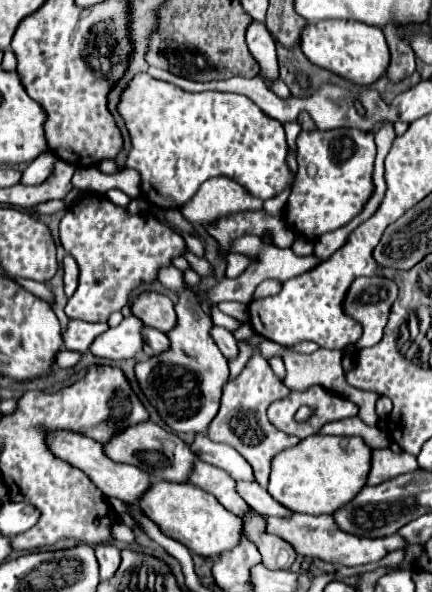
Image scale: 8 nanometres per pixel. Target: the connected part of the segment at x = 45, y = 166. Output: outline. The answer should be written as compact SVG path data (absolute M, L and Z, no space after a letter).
M52 152L40 154L34 162L30 162L30 164L22 170L20 184L38 184L38 182L44 182L44 178L48 178L48 176L52 174L54 162L56 162L56 156L54 156Z

